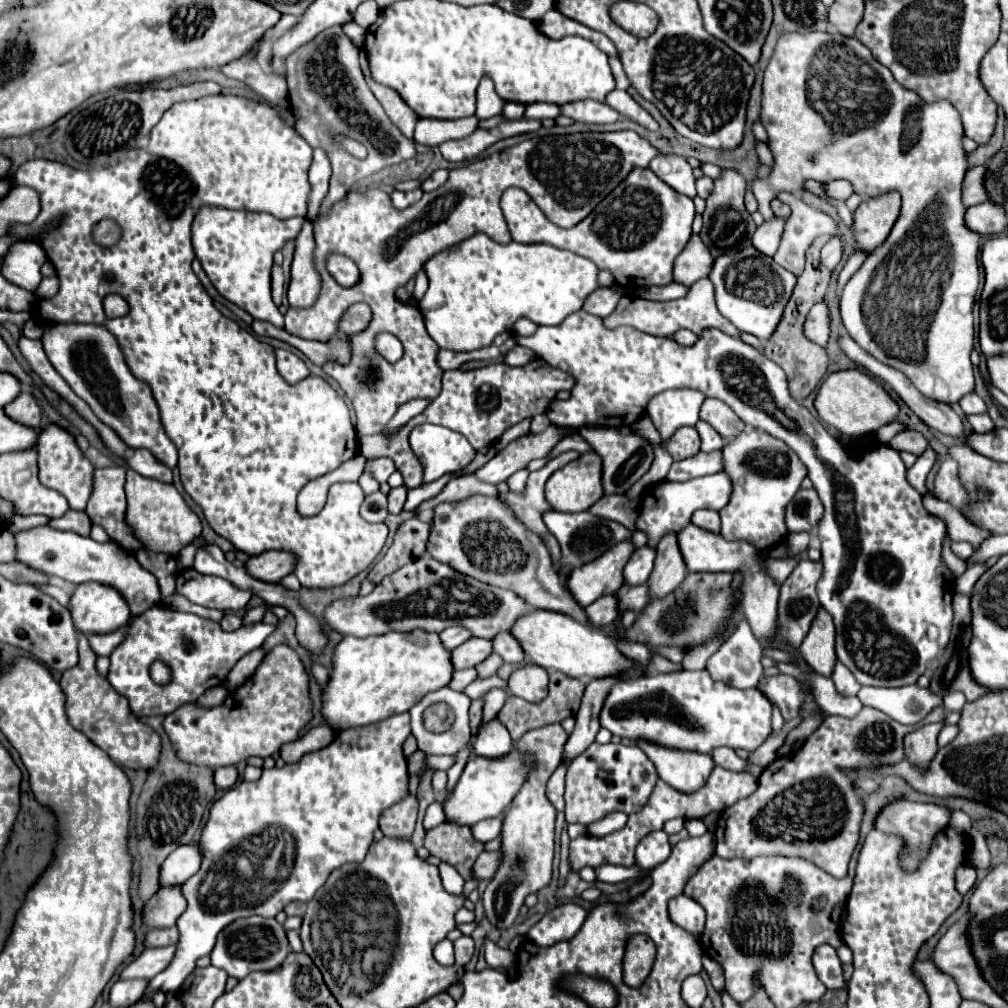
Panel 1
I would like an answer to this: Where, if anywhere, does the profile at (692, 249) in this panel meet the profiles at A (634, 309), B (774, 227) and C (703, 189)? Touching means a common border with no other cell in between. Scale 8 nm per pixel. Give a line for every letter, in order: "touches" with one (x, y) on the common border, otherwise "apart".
A: touches (698, 281)
B: apart
C: apart

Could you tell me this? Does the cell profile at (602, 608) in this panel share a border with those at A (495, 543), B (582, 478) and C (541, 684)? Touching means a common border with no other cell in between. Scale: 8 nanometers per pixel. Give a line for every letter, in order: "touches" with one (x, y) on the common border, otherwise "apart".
A: touches (586, 616)
B: apart
C: apart

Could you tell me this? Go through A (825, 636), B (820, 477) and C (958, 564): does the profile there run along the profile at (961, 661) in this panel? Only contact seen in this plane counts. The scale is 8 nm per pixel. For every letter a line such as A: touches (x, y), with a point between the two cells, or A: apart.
A: apart
B: touches (944, 649)
C: apart

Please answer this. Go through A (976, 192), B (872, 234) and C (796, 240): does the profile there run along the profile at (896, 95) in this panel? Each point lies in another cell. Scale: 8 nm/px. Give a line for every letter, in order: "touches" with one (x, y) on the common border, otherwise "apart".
A: touches (962, 189)
B: touches (897, 216)
C: touches (787, 192)

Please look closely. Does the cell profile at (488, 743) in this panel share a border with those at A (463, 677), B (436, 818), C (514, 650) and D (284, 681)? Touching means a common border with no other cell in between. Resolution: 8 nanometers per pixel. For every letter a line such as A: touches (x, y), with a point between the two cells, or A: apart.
A: apart
B: apart
C: apart
D: apart

